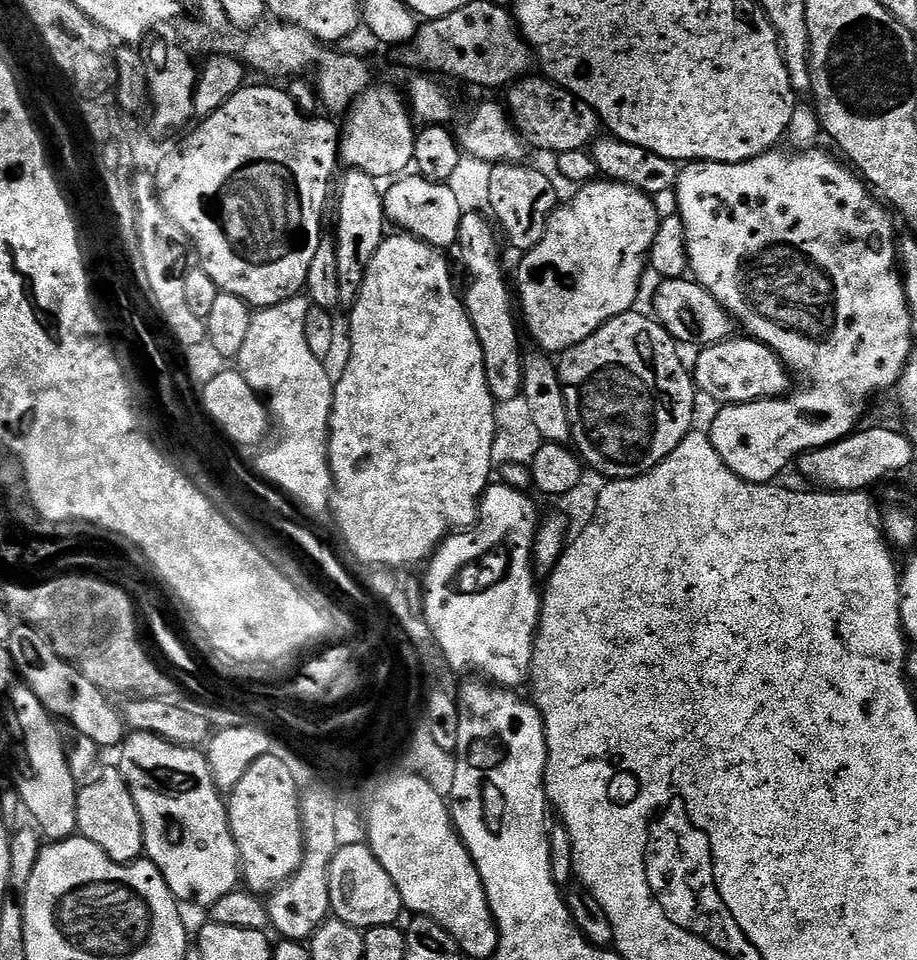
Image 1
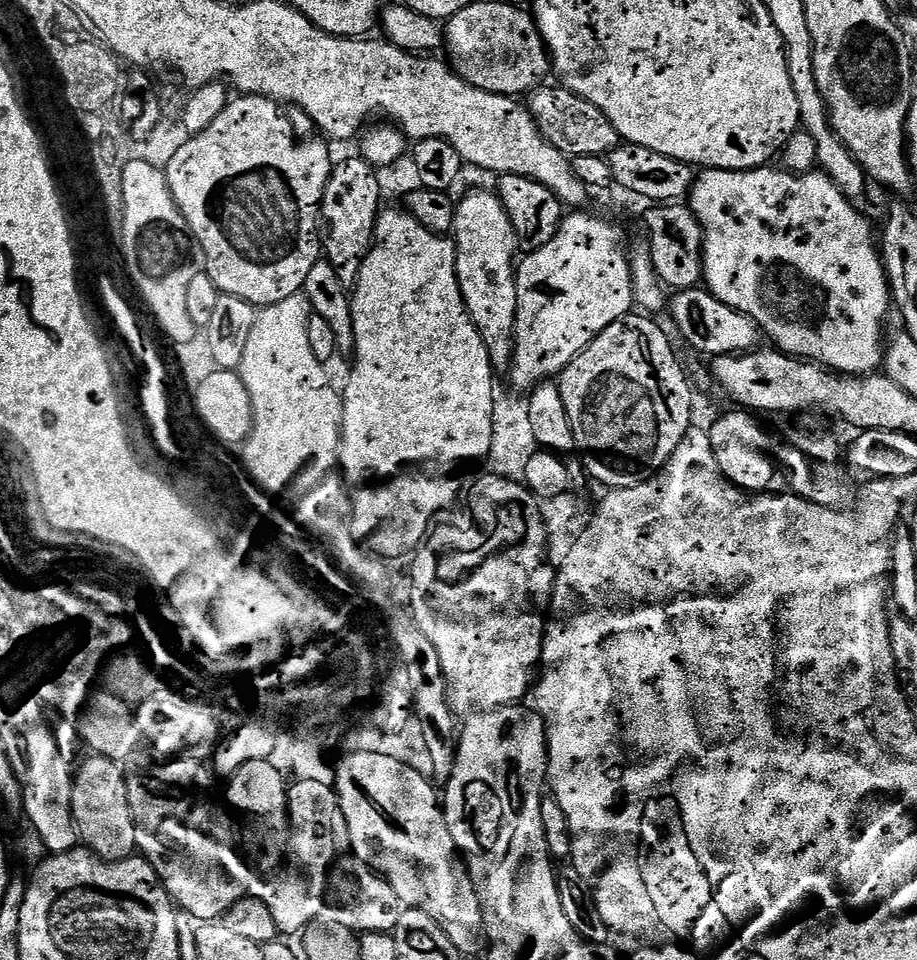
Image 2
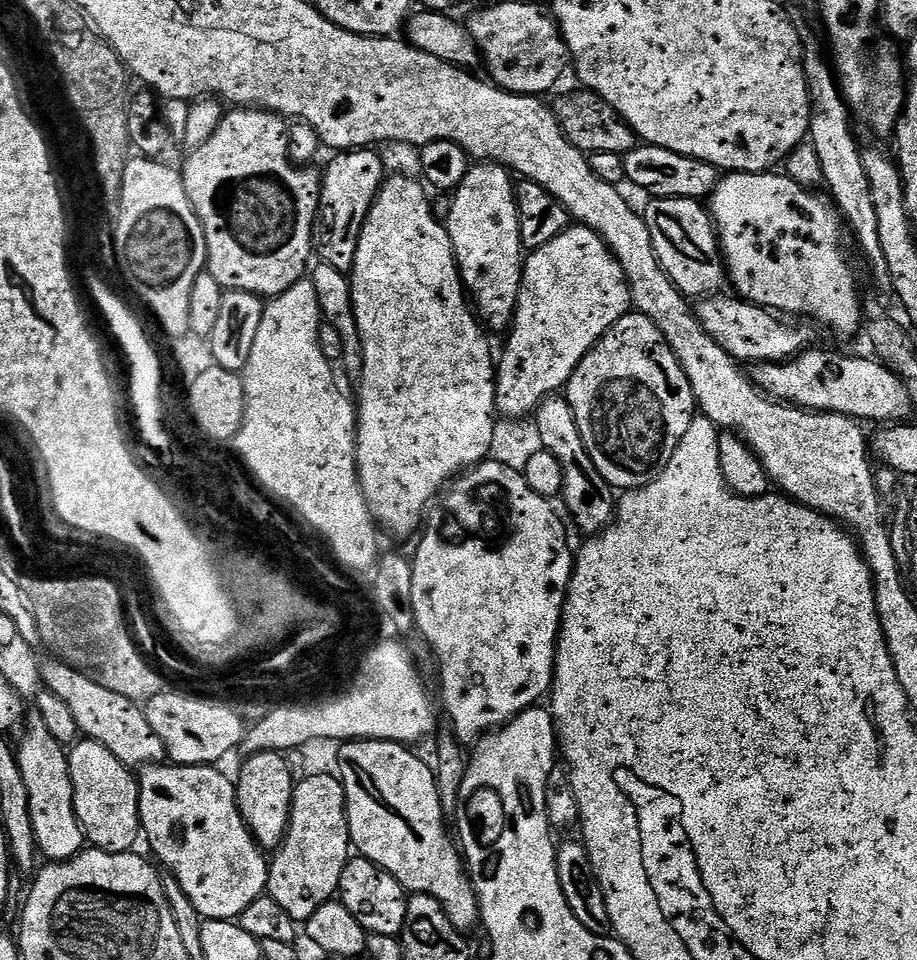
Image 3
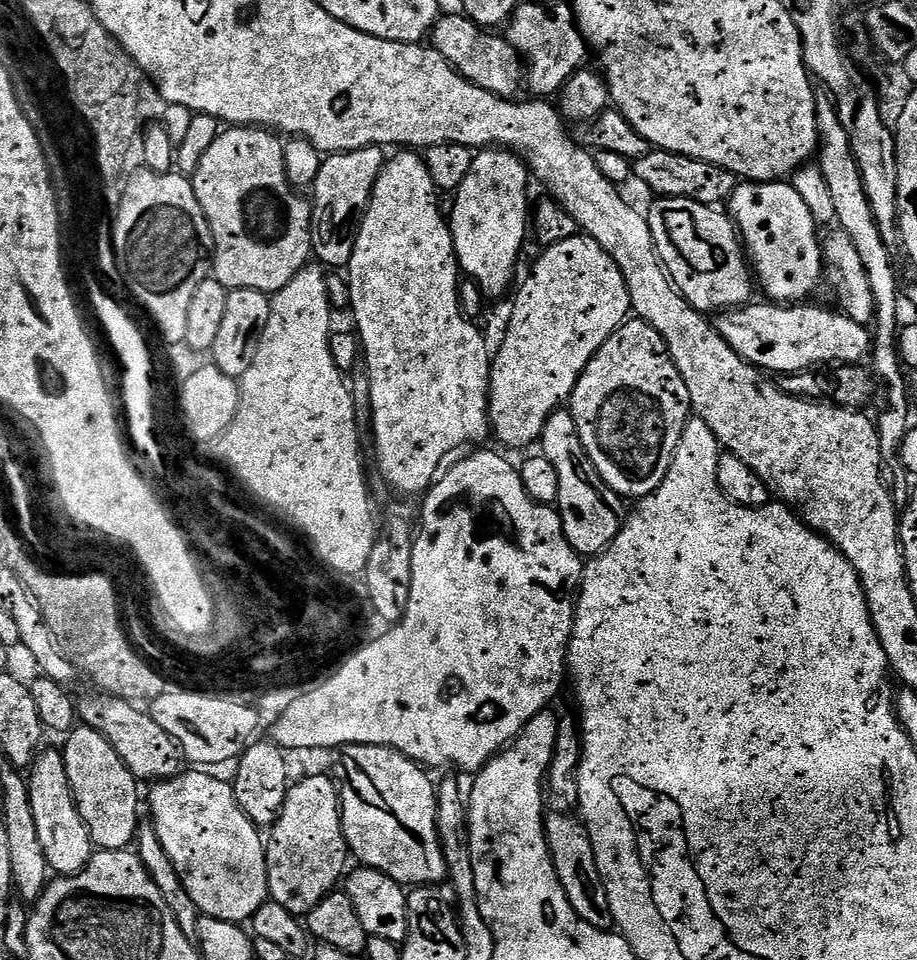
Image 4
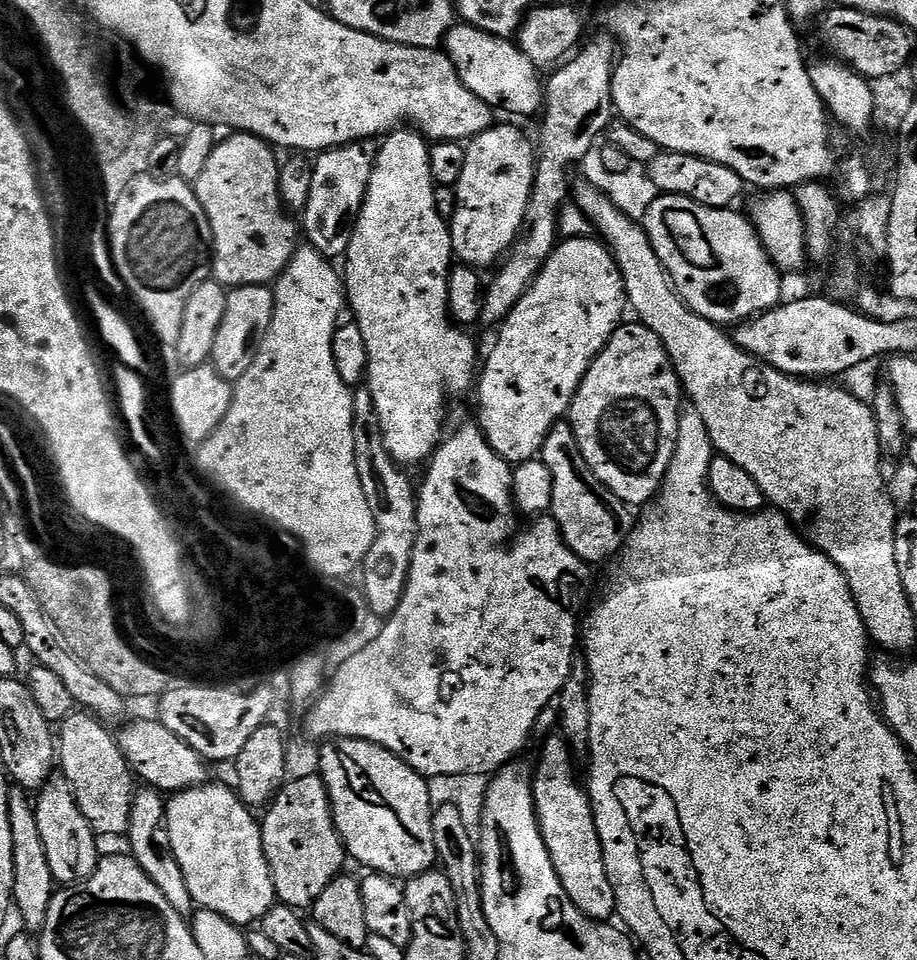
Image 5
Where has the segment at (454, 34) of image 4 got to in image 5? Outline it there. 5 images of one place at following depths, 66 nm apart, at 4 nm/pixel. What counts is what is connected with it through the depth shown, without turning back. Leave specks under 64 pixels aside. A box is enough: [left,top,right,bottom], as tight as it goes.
[446,22,545,116]

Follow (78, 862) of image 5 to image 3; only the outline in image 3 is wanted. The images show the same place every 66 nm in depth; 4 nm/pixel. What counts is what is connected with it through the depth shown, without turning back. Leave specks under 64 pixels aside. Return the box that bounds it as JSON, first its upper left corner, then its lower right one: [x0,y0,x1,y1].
[15,715,85,862]

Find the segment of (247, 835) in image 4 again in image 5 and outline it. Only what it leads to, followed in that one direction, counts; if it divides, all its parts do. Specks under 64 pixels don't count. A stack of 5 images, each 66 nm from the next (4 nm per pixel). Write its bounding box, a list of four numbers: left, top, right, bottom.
[166,782,277,926]

